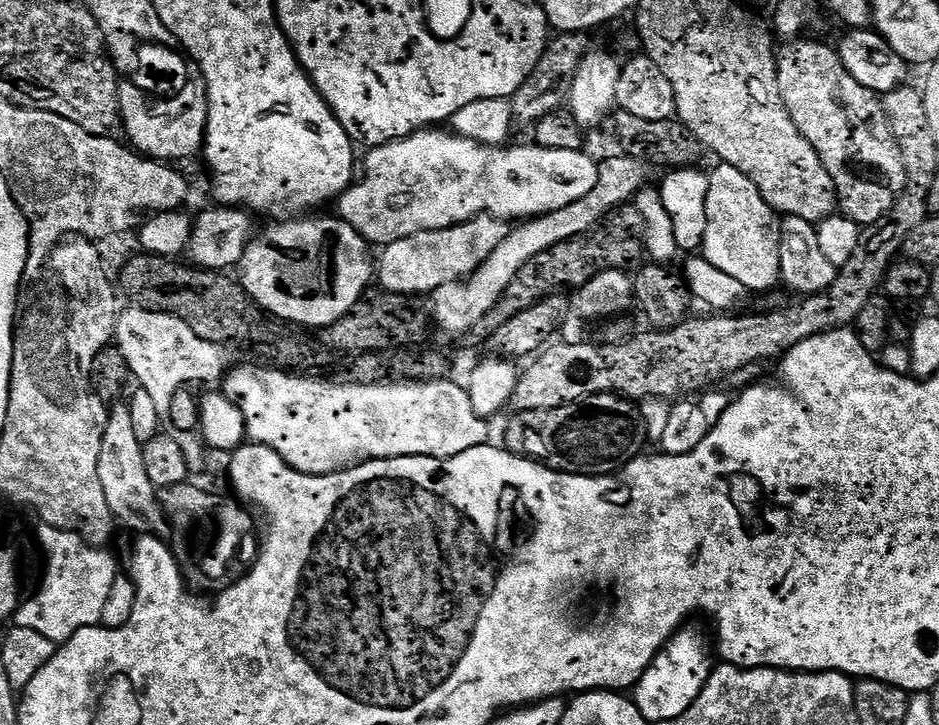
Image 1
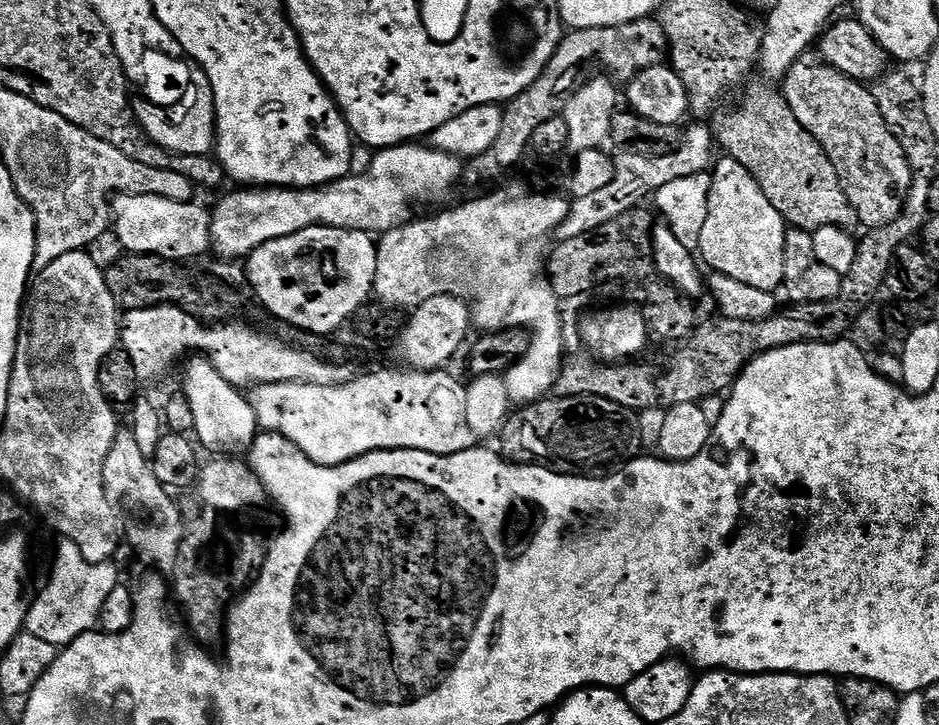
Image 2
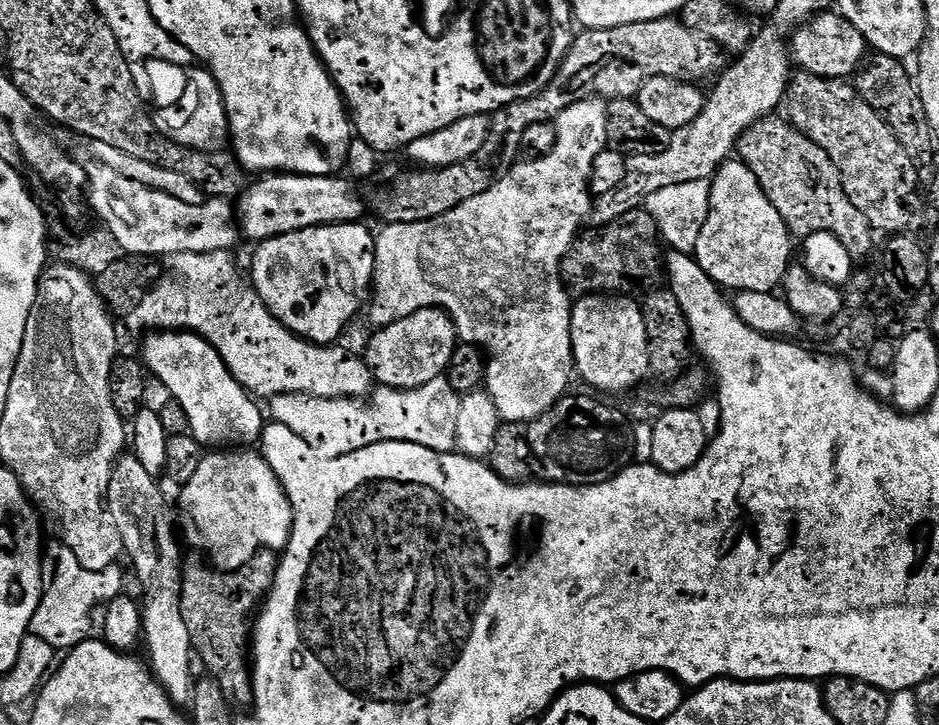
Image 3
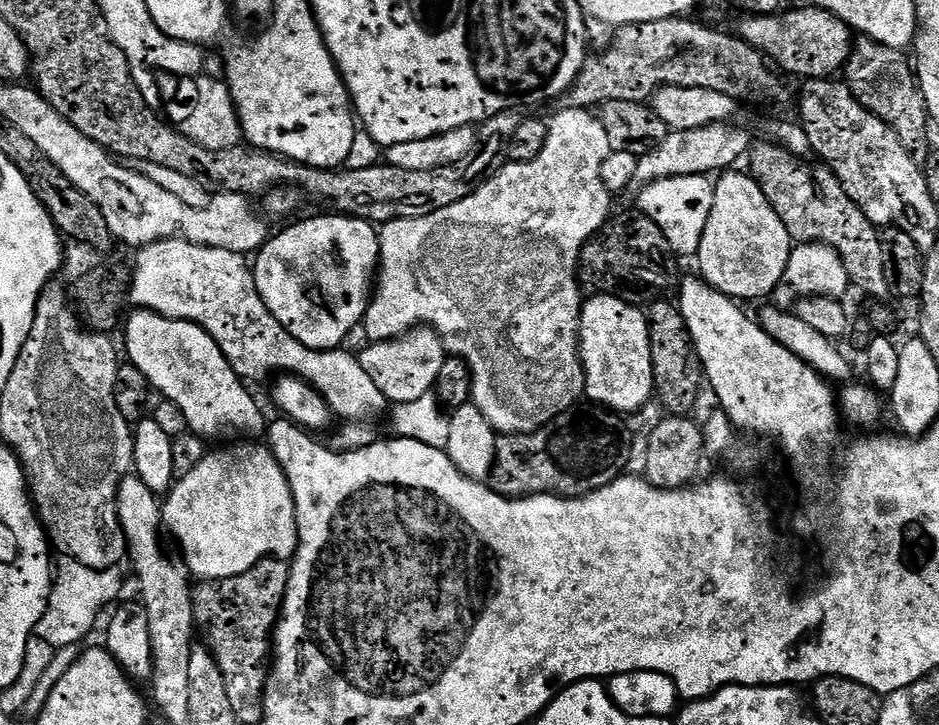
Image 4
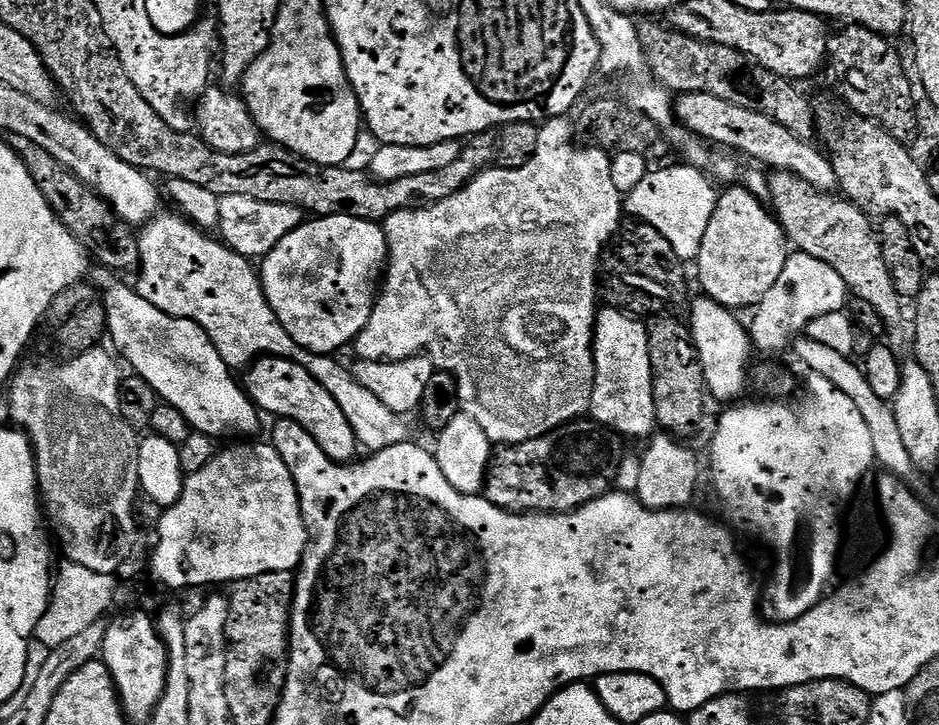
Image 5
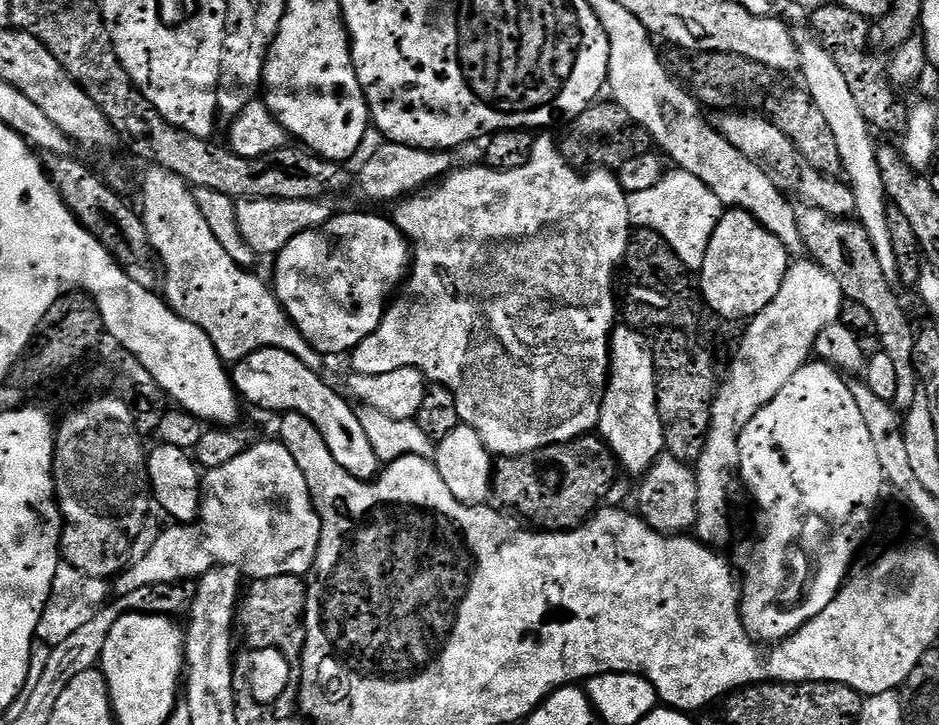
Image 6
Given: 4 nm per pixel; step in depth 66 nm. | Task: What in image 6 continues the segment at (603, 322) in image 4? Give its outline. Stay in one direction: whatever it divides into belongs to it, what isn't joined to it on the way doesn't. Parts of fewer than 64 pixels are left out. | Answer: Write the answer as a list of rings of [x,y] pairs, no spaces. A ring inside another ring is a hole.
[[[617,325],[609,337],[608,384],[600,402],[597,431],[607,441],[619,467],[643,475],[664,451],[664,427],[658,416],[656,367],[651,341],[637,327]]]

